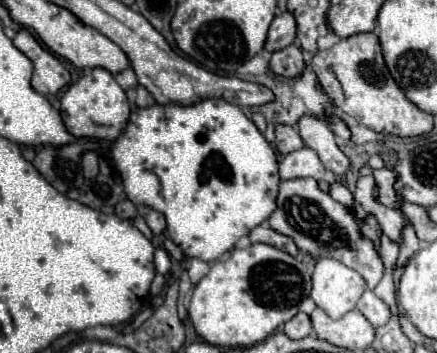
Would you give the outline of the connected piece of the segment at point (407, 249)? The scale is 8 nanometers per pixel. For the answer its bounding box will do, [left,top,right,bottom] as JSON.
[396,226,420,267]

